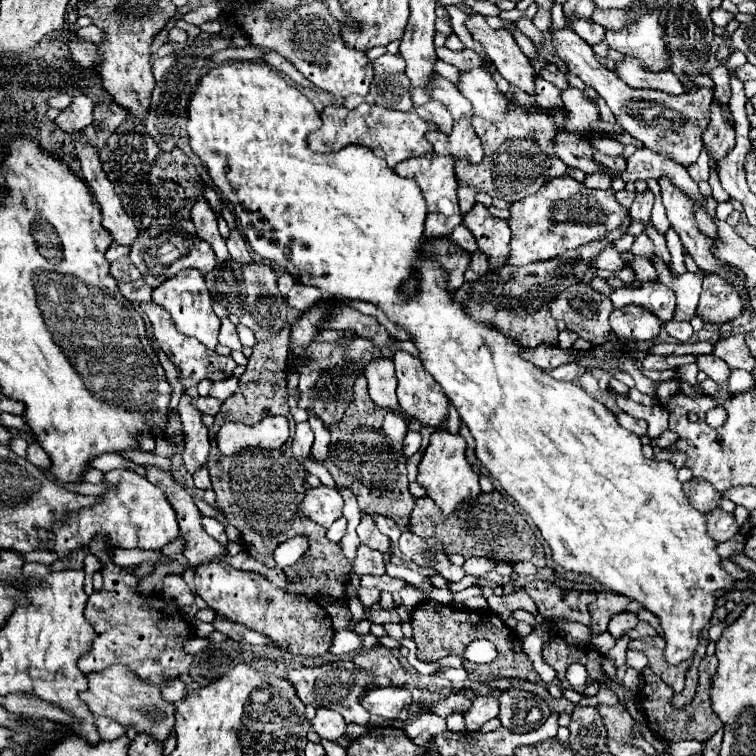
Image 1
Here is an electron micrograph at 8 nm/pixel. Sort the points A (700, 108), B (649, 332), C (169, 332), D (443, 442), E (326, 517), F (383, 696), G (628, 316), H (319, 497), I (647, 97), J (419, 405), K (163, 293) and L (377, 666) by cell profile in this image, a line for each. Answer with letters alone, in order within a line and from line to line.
A I
B G
C
D
E H
F
J
K
L

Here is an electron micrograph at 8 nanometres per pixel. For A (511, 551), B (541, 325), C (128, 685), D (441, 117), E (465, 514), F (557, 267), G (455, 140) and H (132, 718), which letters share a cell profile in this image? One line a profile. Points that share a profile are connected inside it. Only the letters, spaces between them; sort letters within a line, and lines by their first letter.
A E
B F
C H
D
G

